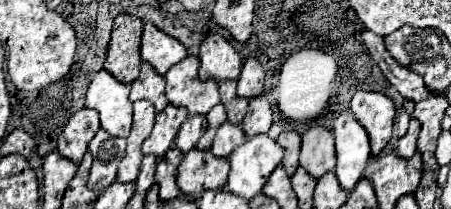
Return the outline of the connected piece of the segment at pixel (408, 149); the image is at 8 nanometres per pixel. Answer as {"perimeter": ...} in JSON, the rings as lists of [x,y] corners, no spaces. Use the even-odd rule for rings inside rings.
{"perimeter":[[[410,120],[410,128],[408,128],[406,136],[402,136],[398,140],[398,148],[396,148],[398,156],[402,156],[402,158],[408,160],[416,152],[416,138],[420,134],[420,128],[422,128],[422,124],[418,120]]]}

